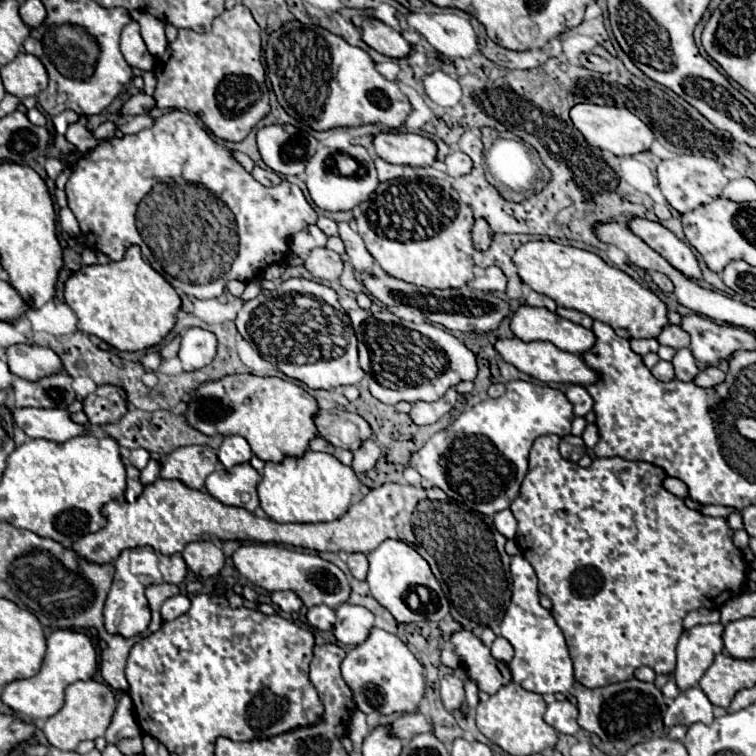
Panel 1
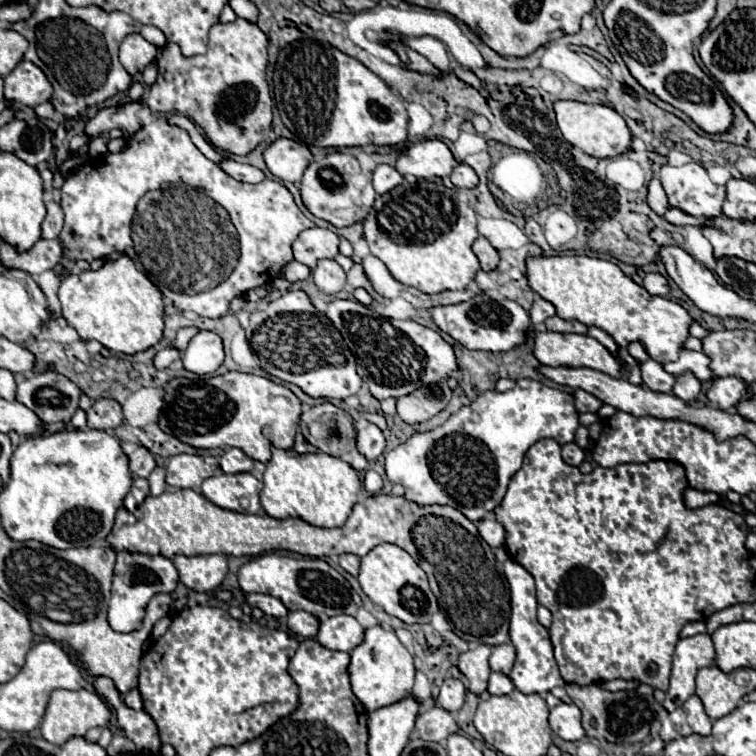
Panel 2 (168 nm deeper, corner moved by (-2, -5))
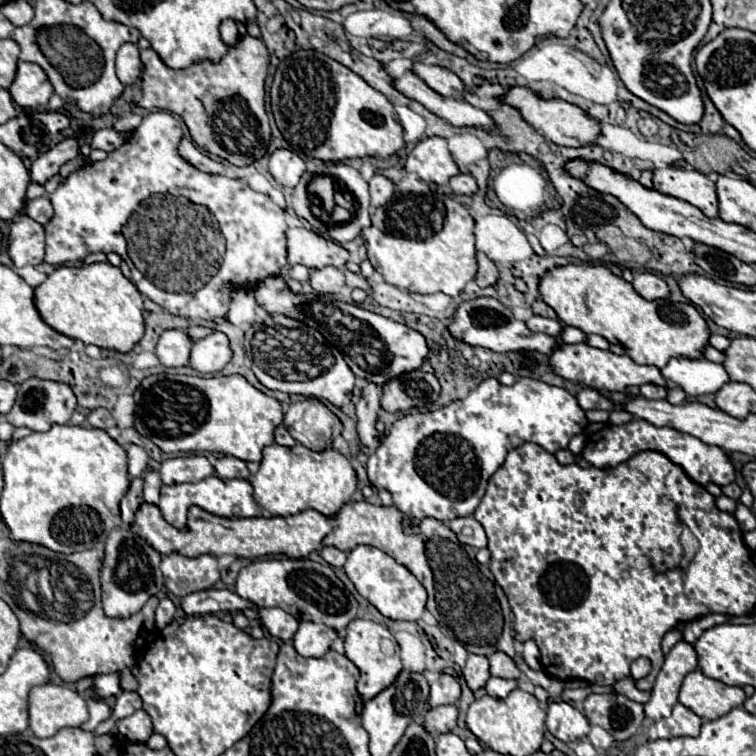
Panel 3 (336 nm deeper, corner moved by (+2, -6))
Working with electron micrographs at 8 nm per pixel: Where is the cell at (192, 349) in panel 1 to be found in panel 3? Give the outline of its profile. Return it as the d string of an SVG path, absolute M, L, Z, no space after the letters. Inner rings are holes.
M213 332L193 342L189 366L201 374L215 374L231 360L229 340L223 332Z

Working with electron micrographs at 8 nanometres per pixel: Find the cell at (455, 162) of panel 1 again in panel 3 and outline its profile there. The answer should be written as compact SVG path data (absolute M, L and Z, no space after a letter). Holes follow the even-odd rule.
M457 174L455 178L449 180L449 186L455 194L465 194L465 196L475 194L475 190L477 190L477 182L471 174Z

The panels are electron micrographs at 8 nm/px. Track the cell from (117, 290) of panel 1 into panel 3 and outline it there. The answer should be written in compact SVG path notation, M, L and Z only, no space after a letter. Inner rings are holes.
M109 262L79 268L57 268L35 288L35 304L41 318L57 332L117 352L131 352L145 334L143 298L137 286Z

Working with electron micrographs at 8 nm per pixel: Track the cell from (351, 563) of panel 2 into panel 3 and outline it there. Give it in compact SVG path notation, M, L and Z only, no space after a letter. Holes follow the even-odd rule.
M333 546L323 548L323 550L321 550L321 556L323 556L323 560L325 560L327 564L331 564L333 568L343 568L343 566L345 566L345 560L347 560L347 554L341 552L341 550L337 550L337 548L333 548Z

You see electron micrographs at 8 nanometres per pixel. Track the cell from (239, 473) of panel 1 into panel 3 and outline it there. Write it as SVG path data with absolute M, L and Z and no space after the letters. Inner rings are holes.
M209 476L201 482L193 484L173 484L173 486L161 486L161 500L159 508L163 516L177 528L185 530L185 518L189 506L201 506L203 510L225 516L225 518L251 518L251 516L261 516L261 508L253 500L253 486L249 480L233 478L233 480L221 480L219 476Z

